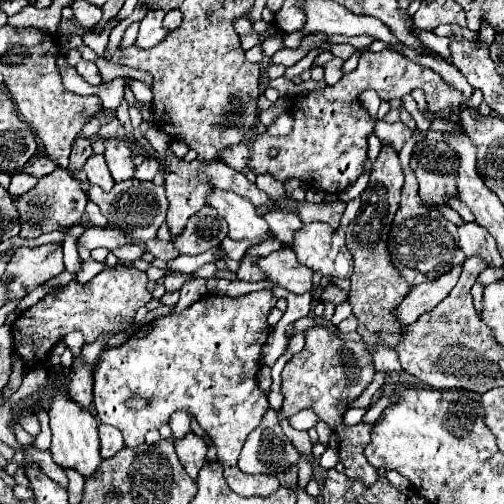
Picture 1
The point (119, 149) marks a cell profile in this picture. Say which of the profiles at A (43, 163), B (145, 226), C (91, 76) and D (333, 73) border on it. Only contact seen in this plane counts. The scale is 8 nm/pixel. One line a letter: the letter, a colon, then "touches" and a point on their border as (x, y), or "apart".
A: apart
B: touches (124, 180)
C: apart
D: apart

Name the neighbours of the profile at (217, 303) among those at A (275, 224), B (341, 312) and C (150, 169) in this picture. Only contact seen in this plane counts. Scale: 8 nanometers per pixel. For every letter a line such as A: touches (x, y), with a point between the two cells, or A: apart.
A: apart
B: apart
C: apart

